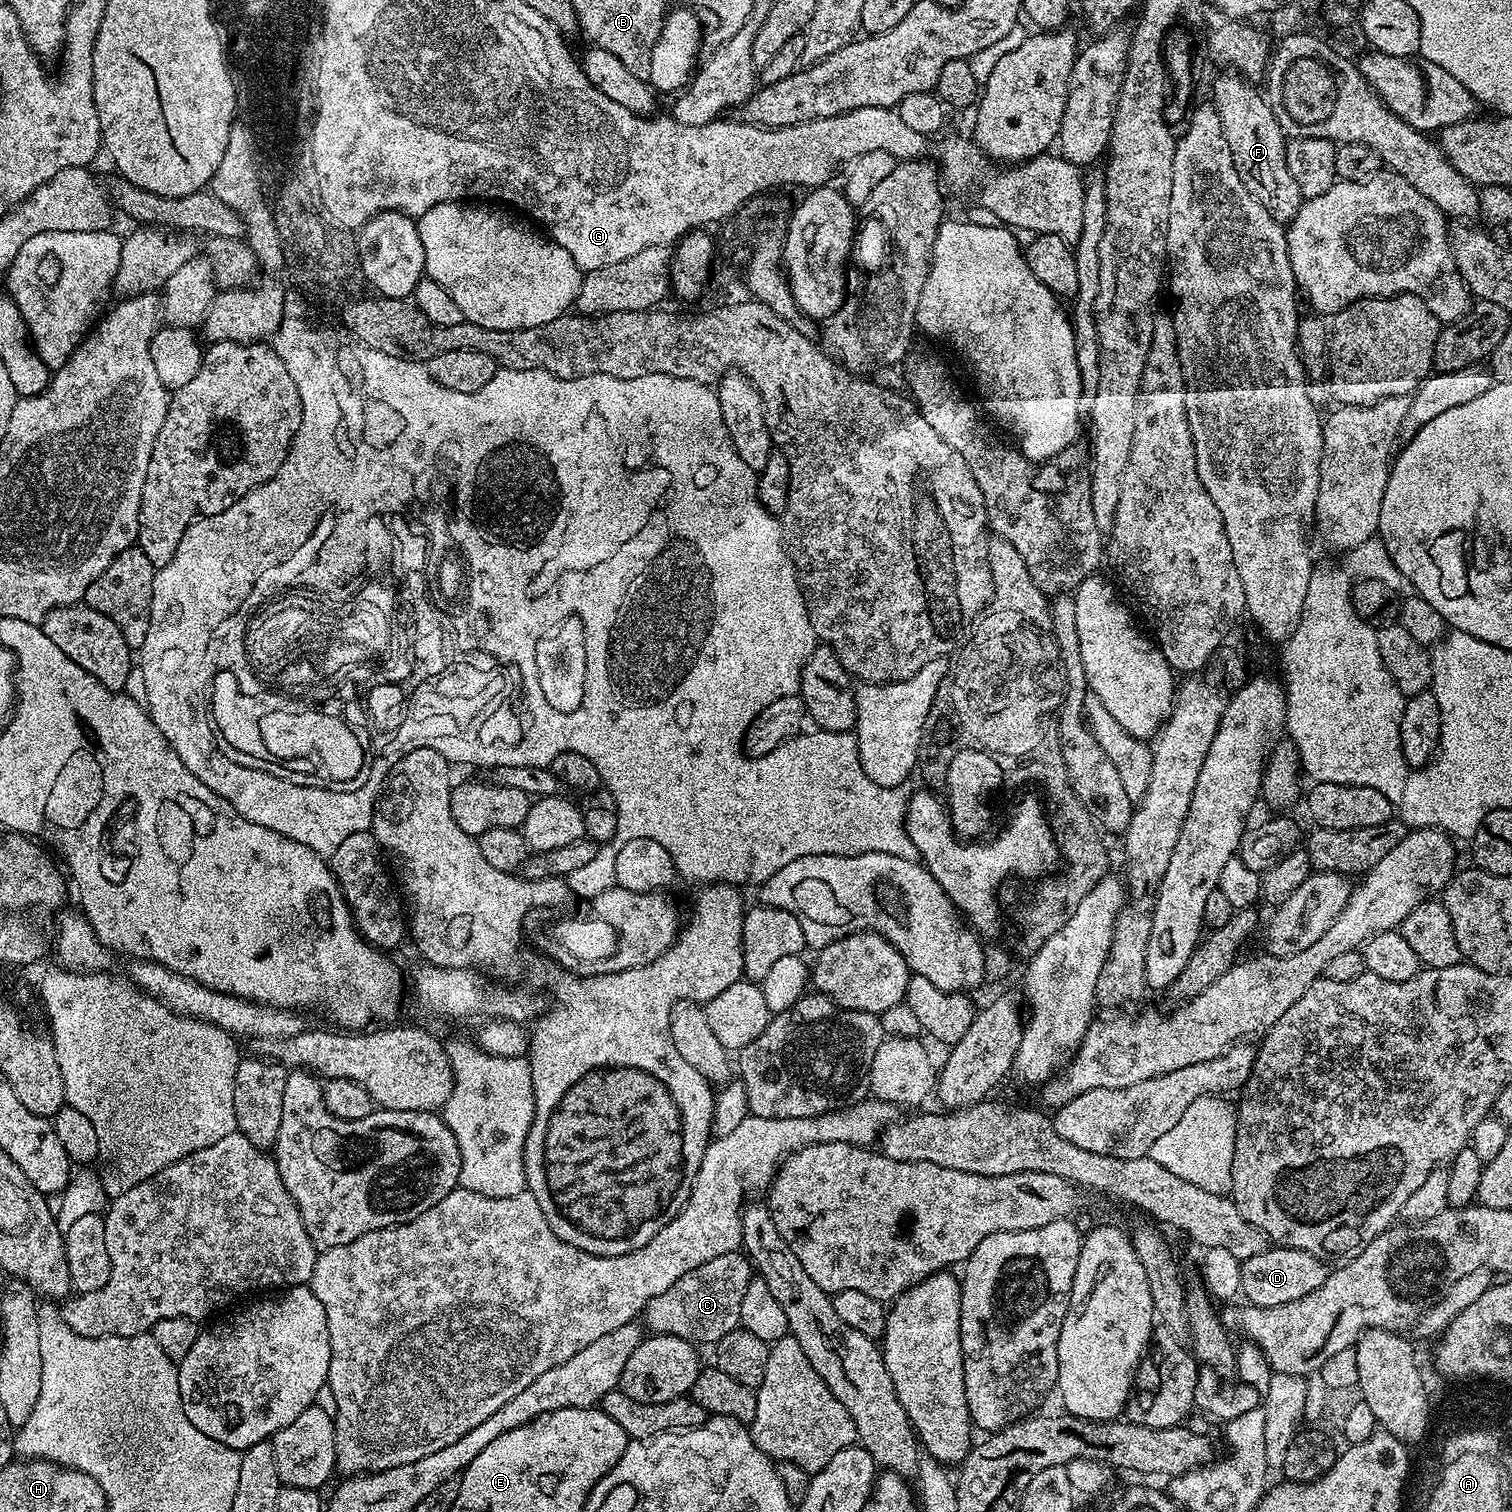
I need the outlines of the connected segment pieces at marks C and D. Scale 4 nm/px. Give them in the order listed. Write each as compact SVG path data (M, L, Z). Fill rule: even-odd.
M739 1251L710 1258L710 1262L702 1262L702 1266L682 1274L670 1290L650 1298L642 1313L643 1327L658 1336L682 1338L697 1346L715 1346L726 1334L740 1327L742 1298L753 1278L754 1269L747 1255Z
M1270 1246L1262 1254L1243 1261L1240 1287L1243 1299L1259 1308L1294 1302L1294 1298L1302 1298L1302 1294L1310 1294L1310 1290L1318 1290L1326 1282L1330 1268L1324 1264L1327 1263L1321 1257L1306 1250Z

